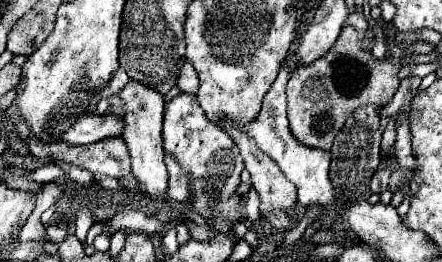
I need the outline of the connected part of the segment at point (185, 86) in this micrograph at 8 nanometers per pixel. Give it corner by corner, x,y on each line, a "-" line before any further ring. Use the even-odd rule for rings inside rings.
188,60
184,62
184,66
182,66
182,70
180,70
180,76
178,76
176,86
178,86
182,92
196,94
196,88
198,88
198,76
196,76
196,70
192,68
192,64
188,64

